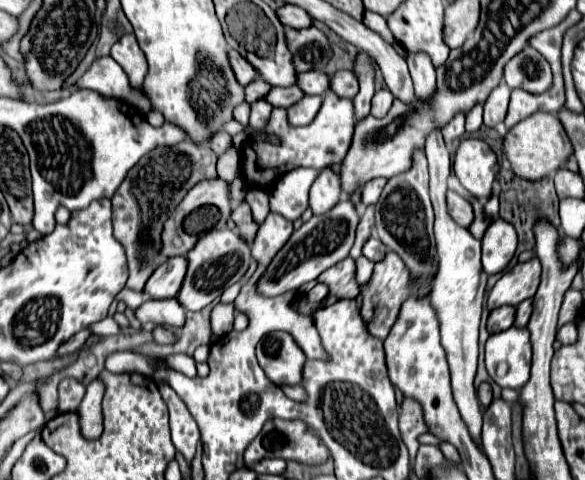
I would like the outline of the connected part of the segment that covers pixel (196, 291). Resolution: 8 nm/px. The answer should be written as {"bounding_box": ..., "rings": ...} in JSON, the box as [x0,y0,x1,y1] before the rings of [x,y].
{"bounding_box":[176,229,252,311],"rings":[[[212,229],[212,233],[204,233],[204,237],[198,239],[194,249],[186,253],[188,271],[176,299],[186,311],[202,311],[206,305],[218,299],[226,287],[234,285],[246,273],[250,265],[250,257],[252,257],[250,245],[244,243],[238,237],[238,233],[230,229],[222,229],[222,231]]]}

